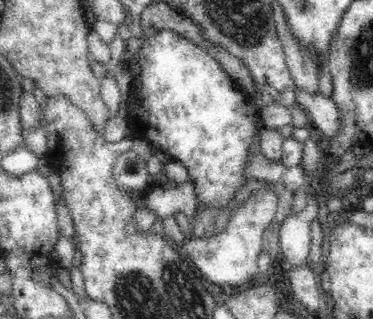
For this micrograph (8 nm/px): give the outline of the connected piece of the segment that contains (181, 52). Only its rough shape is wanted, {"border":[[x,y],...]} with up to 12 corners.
{"border":[[143,37],[132,139],[225,210],[260,108],[202,47]]}

